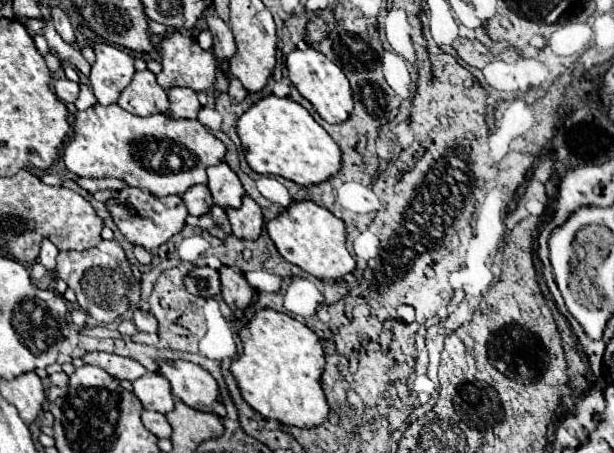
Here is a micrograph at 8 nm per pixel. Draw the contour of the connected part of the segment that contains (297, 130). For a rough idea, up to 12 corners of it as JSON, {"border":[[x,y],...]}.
{"border":[[288,97],[252,103],[236,123],[252,171],[316,185],[340,149]]}

